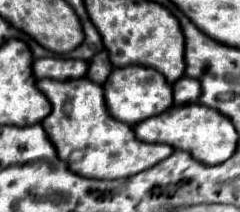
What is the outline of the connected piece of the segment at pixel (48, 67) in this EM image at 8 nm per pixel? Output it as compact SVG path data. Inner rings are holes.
M38 58L34 60L34 74L36 78L54 78L54 80L72 80L82 78L88 72L86 60L72 60L72 58Z

